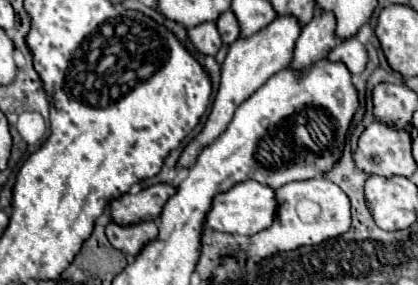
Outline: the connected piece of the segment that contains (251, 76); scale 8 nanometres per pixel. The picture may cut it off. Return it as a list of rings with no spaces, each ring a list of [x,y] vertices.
[[[277,17],[273,23],[269,23],[259,33],[255,33],[247,39],[237,39],[229,47],[229,53],[221,65],[221,81],[219,81],[219,89],[217,89],[211,113],[209,113],[201,133],[197,137],[193,137],[181,151],[181,157],[175,165],[177,171],[187,169],[187,165],[191,165],[191,161],[195,161],[195,153],[199,153],[199,149],[203,149],[203,145],[211,145],[211,141],[215,141],[215,137],[219,137],[219,133],[223,133],[223,129],[227,129],[227,121],[231,121],[231,113],[235,113],[235,109],[239,107],[239,101],[245,101],[247,97],[251,97],[251,93],[255,93],[255,89],[259,89],[259,85],[263,85],[263,81],[267,81],[267,77],[271,77],[271,73],[279,73],[279,69],[287,67],[287,63],[291,61],[291,51],[299,37],[299,31],[301,31],[301,27],[295,17]]]

